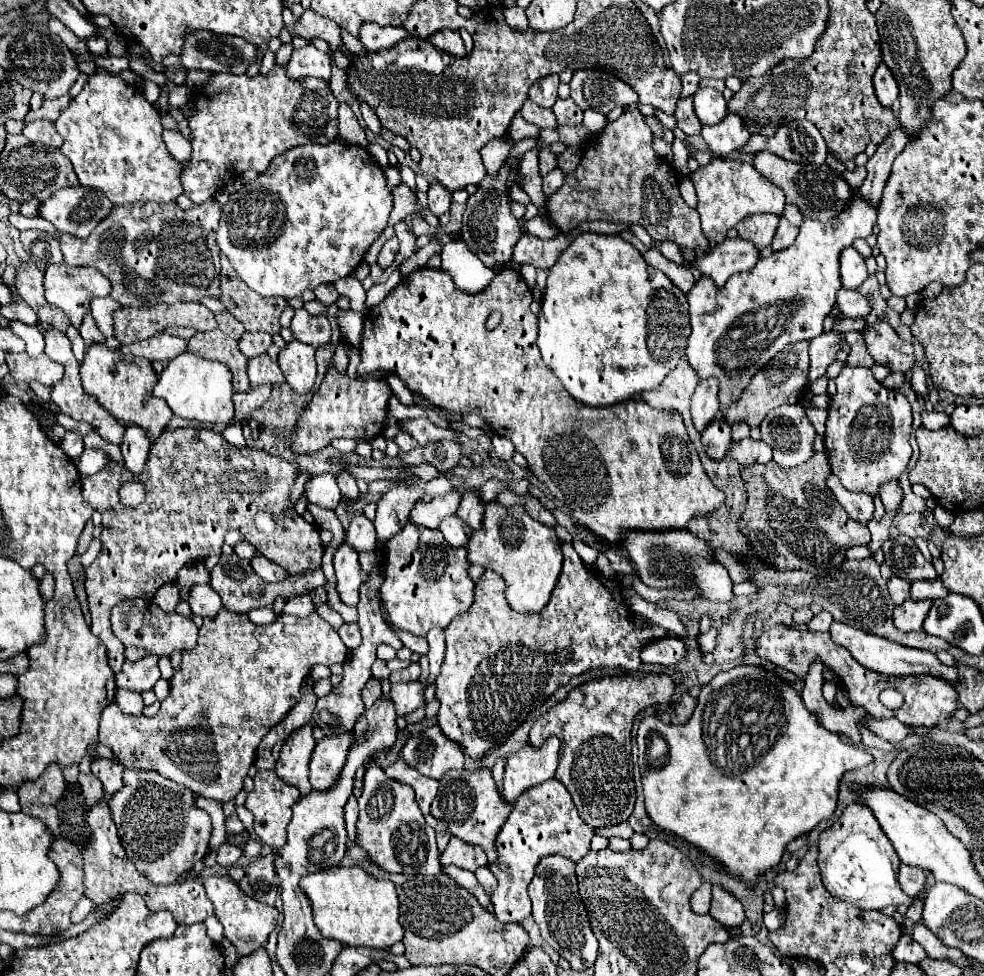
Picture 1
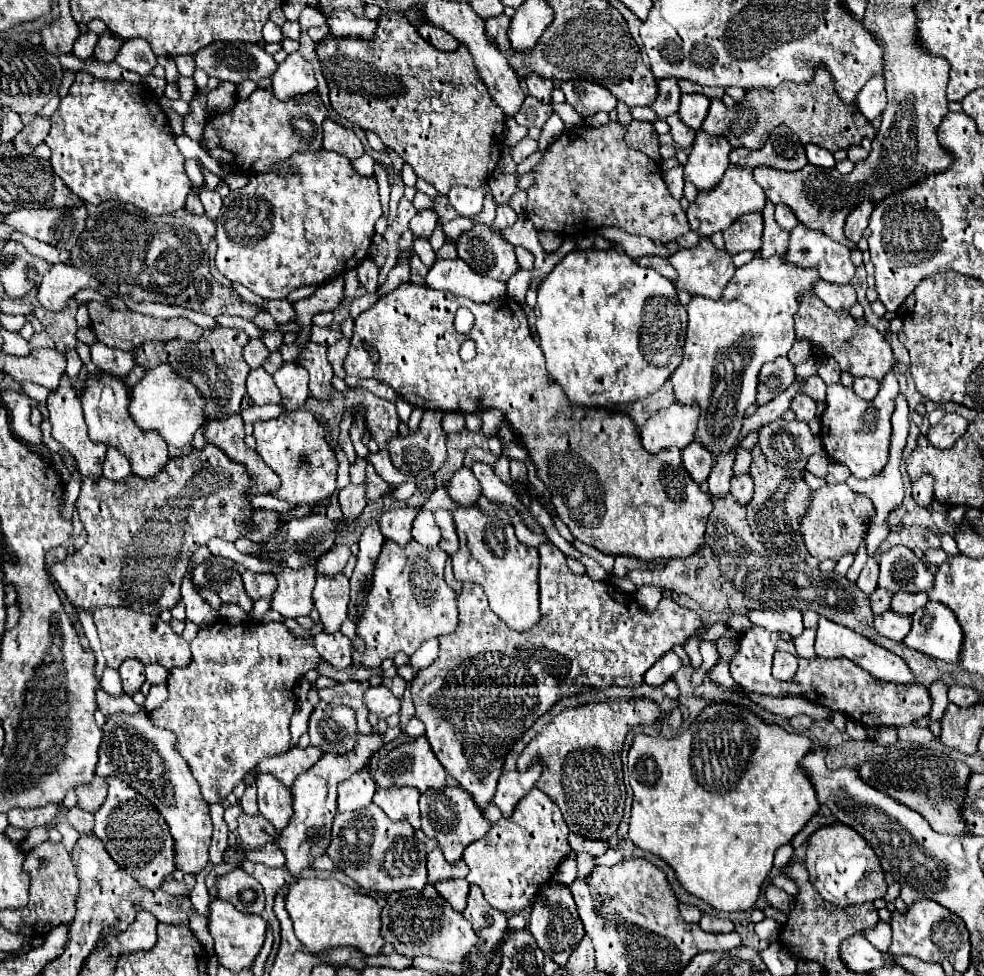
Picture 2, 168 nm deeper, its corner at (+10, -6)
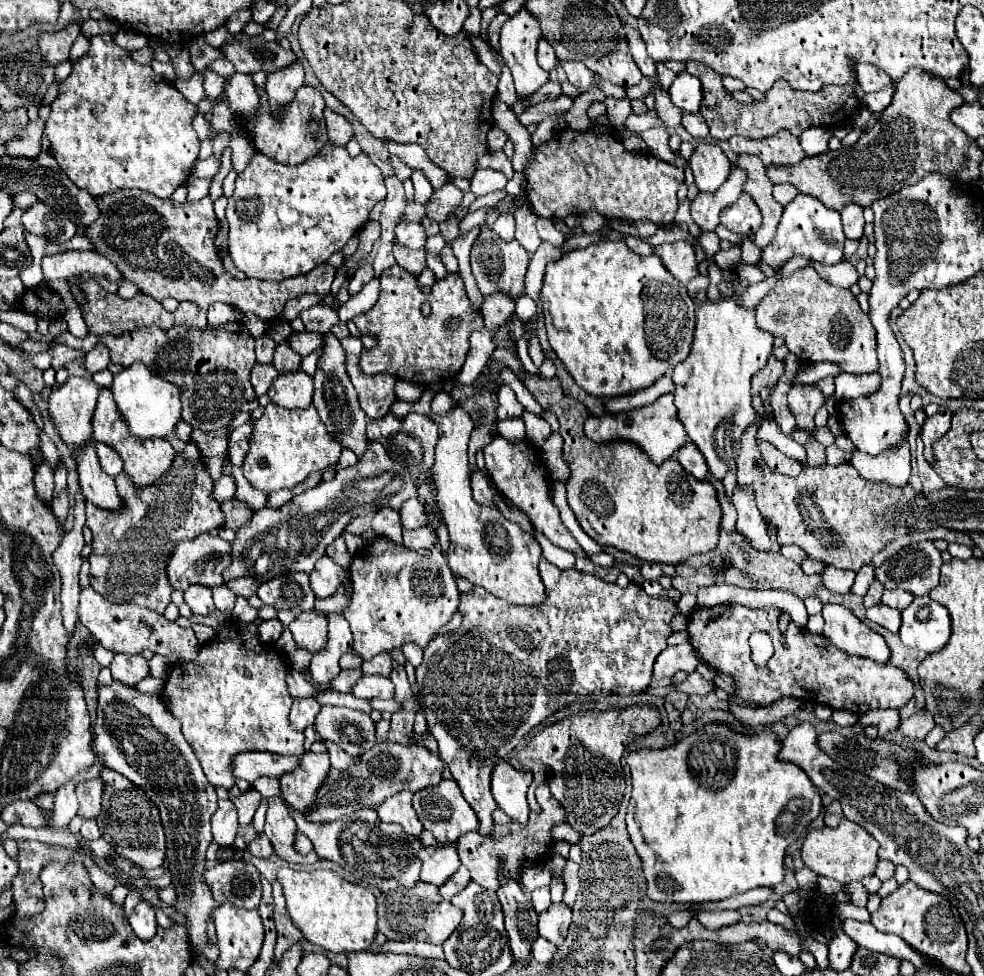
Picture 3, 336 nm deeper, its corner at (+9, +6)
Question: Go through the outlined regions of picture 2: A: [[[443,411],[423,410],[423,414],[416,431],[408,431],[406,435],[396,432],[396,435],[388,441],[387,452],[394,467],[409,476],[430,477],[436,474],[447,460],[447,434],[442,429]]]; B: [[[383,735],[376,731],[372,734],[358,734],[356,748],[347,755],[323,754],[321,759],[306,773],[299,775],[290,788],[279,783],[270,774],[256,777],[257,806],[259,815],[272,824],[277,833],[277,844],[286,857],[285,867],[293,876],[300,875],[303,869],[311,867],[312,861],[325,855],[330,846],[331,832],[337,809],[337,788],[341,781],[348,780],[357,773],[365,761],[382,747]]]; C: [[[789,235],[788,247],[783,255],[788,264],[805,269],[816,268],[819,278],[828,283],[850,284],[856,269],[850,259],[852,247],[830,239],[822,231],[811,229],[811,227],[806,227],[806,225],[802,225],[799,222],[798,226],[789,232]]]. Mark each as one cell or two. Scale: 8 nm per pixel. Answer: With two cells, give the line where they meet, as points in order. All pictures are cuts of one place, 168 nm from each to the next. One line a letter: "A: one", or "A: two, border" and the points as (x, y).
A: one
B: two, border (289, 788), (292, 814), (278, 835)
C: one

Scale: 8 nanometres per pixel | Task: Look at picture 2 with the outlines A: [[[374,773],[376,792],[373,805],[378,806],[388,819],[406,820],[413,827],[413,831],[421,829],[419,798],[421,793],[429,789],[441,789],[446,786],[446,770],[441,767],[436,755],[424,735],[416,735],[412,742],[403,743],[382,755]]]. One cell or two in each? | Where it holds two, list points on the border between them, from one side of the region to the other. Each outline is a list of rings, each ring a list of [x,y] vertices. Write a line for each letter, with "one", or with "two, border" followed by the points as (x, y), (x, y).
A: two, border (377, 788), (411, 786), (420, 794)

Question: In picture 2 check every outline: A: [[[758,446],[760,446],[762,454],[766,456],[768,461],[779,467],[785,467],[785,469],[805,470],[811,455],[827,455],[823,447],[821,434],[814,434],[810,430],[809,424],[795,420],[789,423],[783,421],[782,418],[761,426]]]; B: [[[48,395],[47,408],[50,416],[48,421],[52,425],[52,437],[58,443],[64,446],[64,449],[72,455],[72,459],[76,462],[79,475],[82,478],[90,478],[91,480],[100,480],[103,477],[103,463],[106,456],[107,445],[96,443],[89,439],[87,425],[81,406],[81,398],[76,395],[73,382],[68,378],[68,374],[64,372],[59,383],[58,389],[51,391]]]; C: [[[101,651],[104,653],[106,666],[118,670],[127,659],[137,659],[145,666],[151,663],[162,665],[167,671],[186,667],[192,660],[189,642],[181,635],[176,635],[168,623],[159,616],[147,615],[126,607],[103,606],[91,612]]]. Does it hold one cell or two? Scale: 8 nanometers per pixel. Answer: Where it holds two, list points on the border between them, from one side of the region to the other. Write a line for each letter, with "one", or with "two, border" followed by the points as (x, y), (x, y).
A: one
B: one
C: one

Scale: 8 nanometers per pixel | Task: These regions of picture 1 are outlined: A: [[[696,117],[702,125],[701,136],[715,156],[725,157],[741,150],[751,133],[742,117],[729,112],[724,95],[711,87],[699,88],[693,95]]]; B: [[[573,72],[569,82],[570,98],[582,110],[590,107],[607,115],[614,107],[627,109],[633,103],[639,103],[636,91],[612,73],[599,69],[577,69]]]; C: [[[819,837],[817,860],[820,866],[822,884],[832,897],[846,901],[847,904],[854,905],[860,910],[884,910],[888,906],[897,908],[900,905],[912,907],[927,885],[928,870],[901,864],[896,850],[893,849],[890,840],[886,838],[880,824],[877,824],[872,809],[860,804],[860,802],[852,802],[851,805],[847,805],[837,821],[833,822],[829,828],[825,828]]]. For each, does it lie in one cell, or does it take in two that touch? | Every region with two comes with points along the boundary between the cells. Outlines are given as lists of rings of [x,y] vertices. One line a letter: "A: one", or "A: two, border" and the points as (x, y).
A: two, border (728, 111), (718, 122), (702, 126)
B: one
C: two, border (900, 863), (896, 877), (897, 881), (908, 895), (916, 897)

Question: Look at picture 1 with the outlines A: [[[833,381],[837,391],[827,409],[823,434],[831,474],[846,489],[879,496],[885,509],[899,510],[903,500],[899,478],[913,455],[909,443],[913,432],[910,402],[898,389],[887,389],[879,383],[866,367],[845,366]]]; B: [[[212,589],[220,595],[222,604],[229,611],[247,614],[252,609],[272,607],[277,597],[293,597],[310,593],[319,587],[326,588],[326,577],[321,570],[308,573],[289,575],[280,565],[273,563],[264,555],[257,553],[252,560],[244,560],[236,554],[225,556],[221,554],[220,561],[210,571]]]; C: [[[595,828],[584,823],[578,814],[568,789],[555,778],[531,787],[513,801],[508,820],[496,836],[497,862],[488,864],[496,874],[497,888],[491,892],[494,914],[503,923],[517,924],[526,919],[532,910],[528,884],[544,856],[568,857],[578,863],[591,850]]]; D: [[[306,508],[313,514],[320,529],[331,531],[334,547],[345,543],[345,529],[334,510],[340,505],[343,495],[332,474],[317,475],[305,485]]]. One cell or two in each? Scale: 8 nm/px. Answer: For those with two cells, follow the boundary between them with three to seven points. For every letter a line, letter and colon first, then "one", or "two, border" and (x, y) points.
A: two, border (898, 480), (885, 481), (879, 487), (879, 496)
B: two, border (250, 560), (251, 568), (263, 580), (275, 582), (289, 576)
C: one
D: two, border (307, 500), (320, 506), (333, 511)

